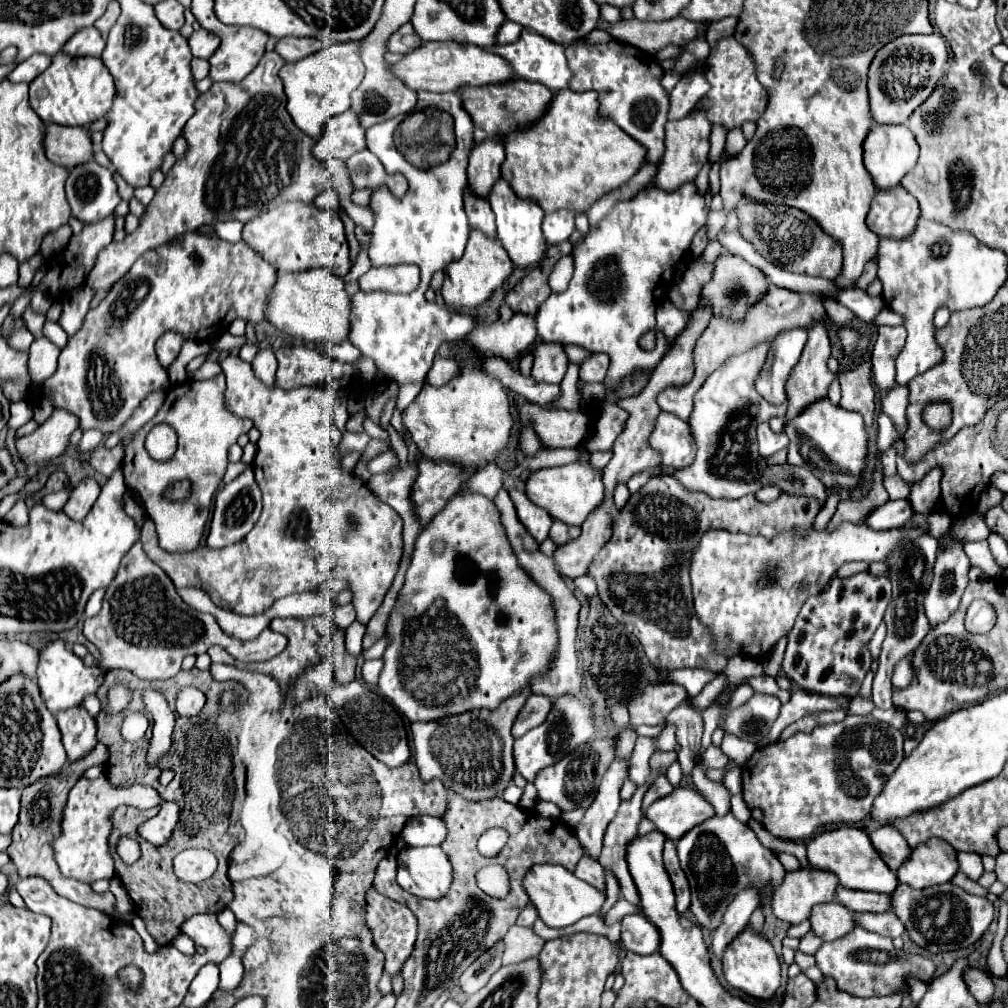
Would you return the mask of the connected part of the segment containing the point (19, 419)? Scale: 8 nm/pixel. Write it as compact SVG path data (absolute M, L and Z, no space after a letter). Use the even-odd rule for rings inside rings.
M20 401L20 403L14 403L12 407L10 407L10 419L8 419L8 423L6 423L6 427L8 429L18 429L18 427L22 427L24 423L28 423L30 419L32 419L32 407L30 407L30 403L26 403L26 401Z

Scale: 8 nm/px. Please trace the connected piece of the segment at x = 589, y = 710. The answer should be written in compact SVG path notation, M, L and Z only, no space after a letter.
M584 693L580 695L562 695L554 701L552 711L548 713L546 721L538 725L536 729L528 731L520 739L514 741L514 759L516 759L516 771L528 781L534 779L538 771L544 767L550 767L552 763L558 763L564 759L564 755L572 753L580 743L586 743L594 737L594 721L596 713L592 707L592 699Z

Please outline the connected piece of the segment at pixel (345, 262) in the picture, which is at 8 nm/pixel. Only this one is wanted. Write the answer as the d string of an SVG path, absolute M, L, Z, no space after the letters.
M282 203L256 219L248 221L242 239L268 263L278 267L278 273L298 273L314 267L324 267L334 275L344 277L350 271L348 243L344 239L344 225L330 209L320 209L314 203Z

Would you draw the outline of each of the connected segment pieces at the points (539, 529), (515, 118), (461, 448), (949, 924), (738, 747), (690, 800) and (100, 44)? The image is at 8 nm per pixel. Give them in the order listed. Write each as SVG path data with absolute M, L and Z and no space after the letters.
M510 489L508 493L510 493L510 497L512 497L514 505L516 505L518 519L524 523L524 527L528 529L528 533L538 543L542 543L548 537L548 531L550 531L550 525L552 525L554 519L542 507L534 505L522 489Z
M516 79L504 85L484 85L484 87L464 87L462 103L470 113L474 125L482 127L488 135L504 135L512 127L520 127L520 123L532 123L532 119L540 119L544 115L544 107L548 107L548 99L552 99L552 91L540 83L530 83L526 79Z
M456 361L458 373L444 387L424 385L420 395L404 411L404 425L420 451L434 459L452 459L462 465L484 467L506 447L512 433L510 403L504 385L472 361Z
M902 883L894 891L892 909L896 915L900 915L900 921L906 925L910 939L918 947L928 949L930 953L958 951L970 947L984 935L984 931L994 919L994 905L986 897L970 895L952 883L928 887L922 891L916 891Z
M726 733L726 735L724 735L724 741L722 741L722 751L724 751L736 765L742 767L742 765L752 757L752 753L756 751L756 745L750 743L750 741L744 741L744 739L738 739L738 737Z
M678 787L668 797L658 799L646 809L646 817L674 843L686 831L714 815L714 807L704 799L704 795L690 787Z
M96 27L80 29L62 49L62 53L72 57L100 57L106 47L104 37Z

